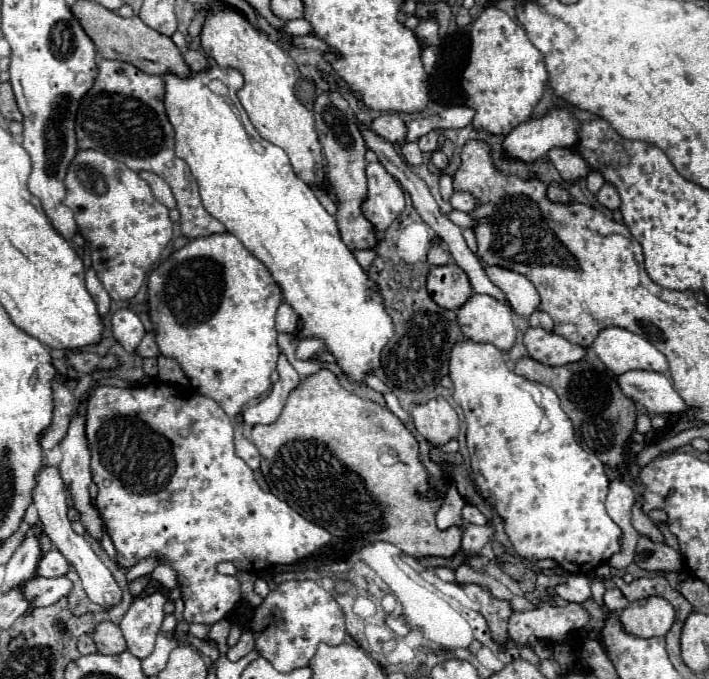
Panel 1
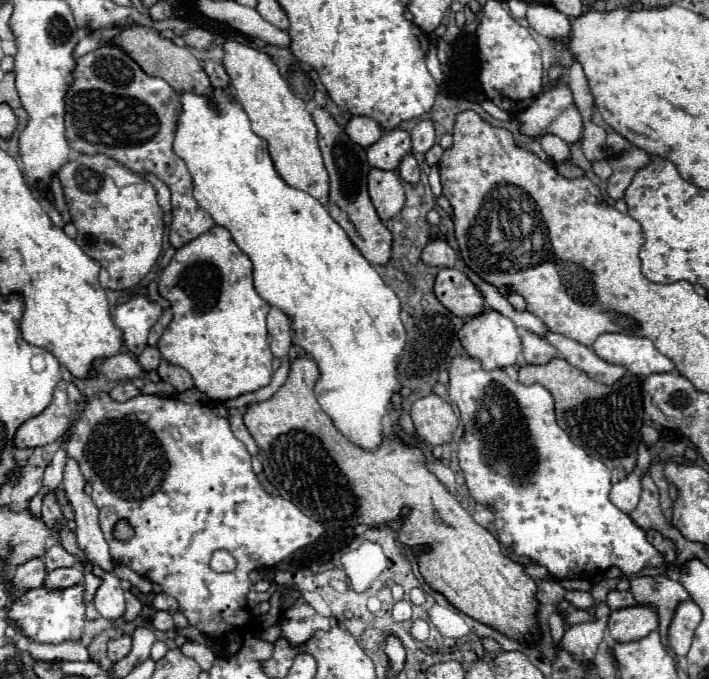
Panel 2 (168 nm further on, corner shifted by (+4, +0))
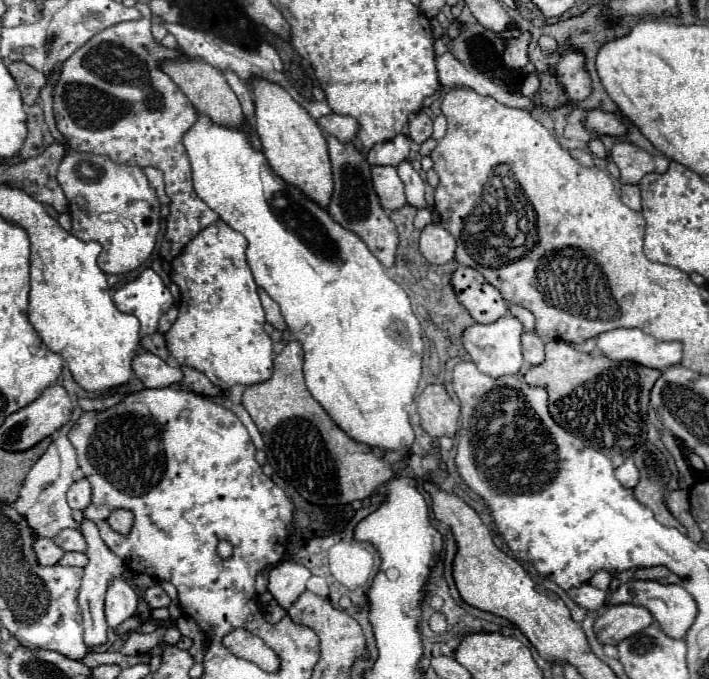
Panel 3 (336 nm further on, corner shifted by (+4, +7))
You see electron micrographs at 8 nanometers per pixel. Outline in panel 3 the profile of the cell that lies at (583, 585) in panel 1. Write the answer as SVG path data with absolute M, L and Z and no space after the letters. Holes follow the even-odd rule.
M583 584L581 588L571 588L569 598L585 610L601 610L605 606L607 594L591 584Z

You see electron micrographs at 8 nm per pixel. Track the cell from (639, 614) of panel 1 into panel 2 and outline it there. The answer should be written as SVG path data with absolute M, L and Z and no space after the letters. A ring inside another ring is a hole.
M653 605L623 607L611 611L609 617L609 631L615 641L637 641L657 629L659 629L659 615L657 607Z

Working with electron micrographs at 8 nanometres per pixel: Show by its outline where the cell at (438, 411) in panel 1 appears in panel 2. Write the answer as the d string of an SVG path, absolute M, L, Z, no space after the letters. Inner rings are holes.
M427 395L413 403L411 419L417 435L429 445L443 445L451 441L457 427L457 415L453 407L439 395Z

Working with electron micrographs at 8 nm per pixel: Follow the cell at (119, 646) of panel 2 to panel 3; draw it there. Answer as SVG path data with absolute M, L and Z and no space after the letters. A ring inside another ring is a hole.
M157 628L157 630L155 630L155 632L151 632L151 634L131 632L131 634L129 634L129 638L127 638L127 642L123 644L121 652L123 652L123 654L129 654L129 656L145 654L145 652L153 650L153 648L161 642L163 634L165 634L165 628Z

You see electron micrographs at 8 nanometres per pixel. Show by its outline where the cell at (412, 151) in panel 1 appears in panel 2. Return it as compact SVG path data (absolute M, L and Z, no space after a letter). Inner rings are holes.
M409 153L409 155L405 155L403 159L401 159L401 163L399 163L399 173L401 173L401 177L407 181L407 183L417 183L419 181L419 165L417 165L417 161L415 161L415 157Z

